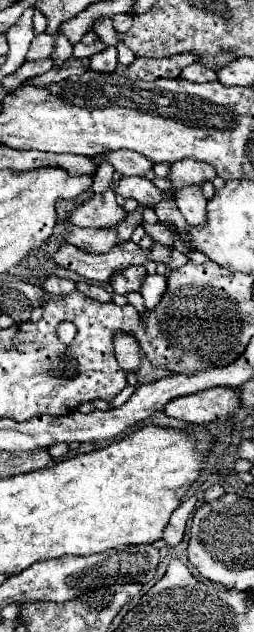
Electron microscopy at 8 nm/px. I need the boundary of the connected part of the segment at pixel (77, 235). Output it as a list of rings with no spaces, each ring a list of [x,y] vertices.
[[[68,227],[64,239],[70,245],[76,245],[88,253],[106,253],[116,245],[116,229],[82,229],[82,227]]]

